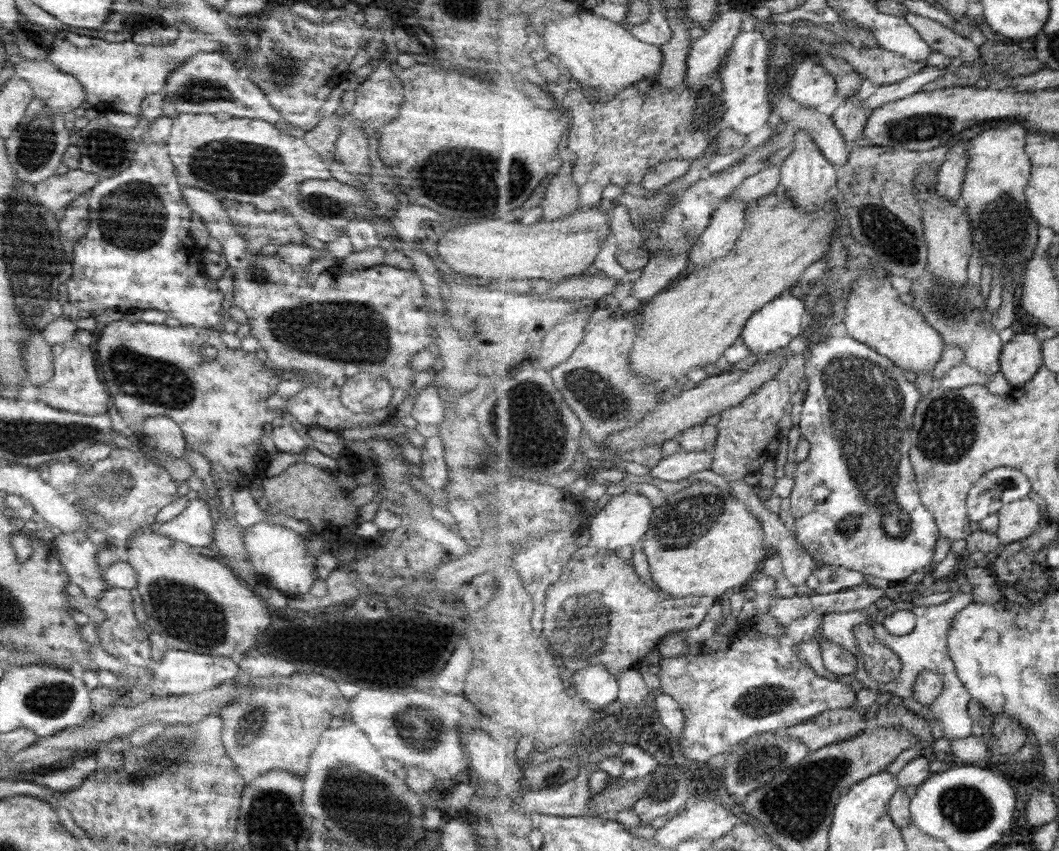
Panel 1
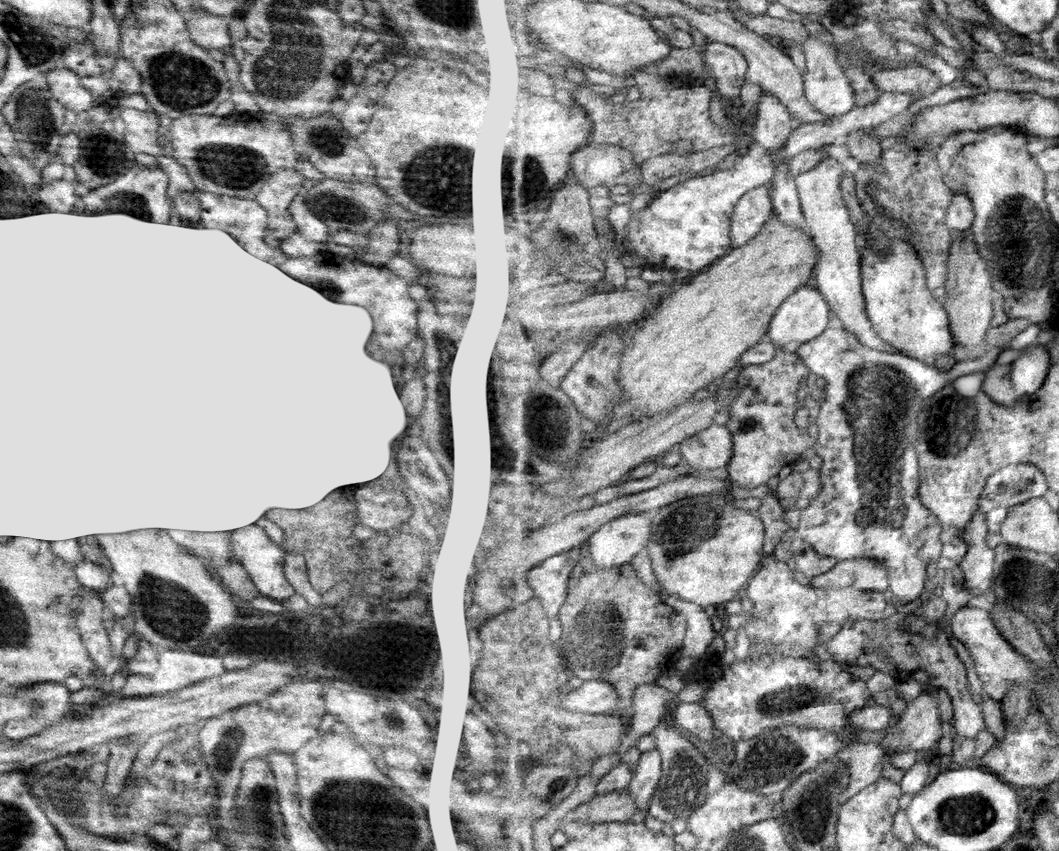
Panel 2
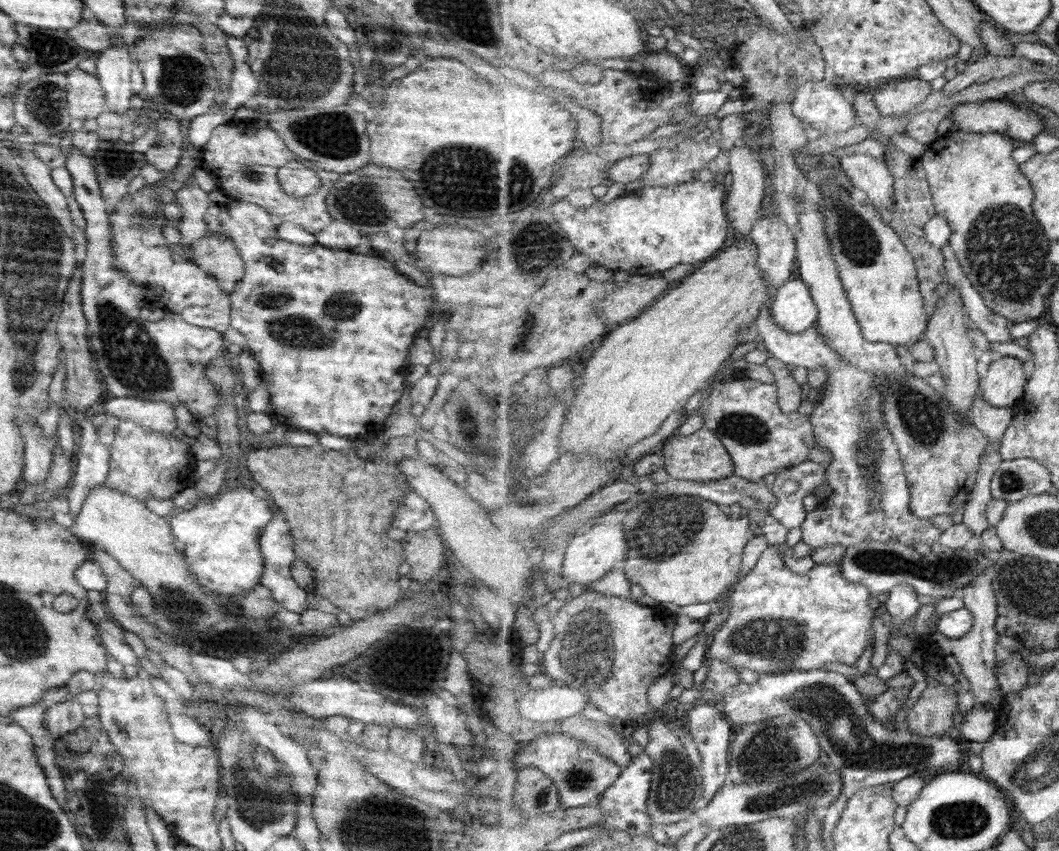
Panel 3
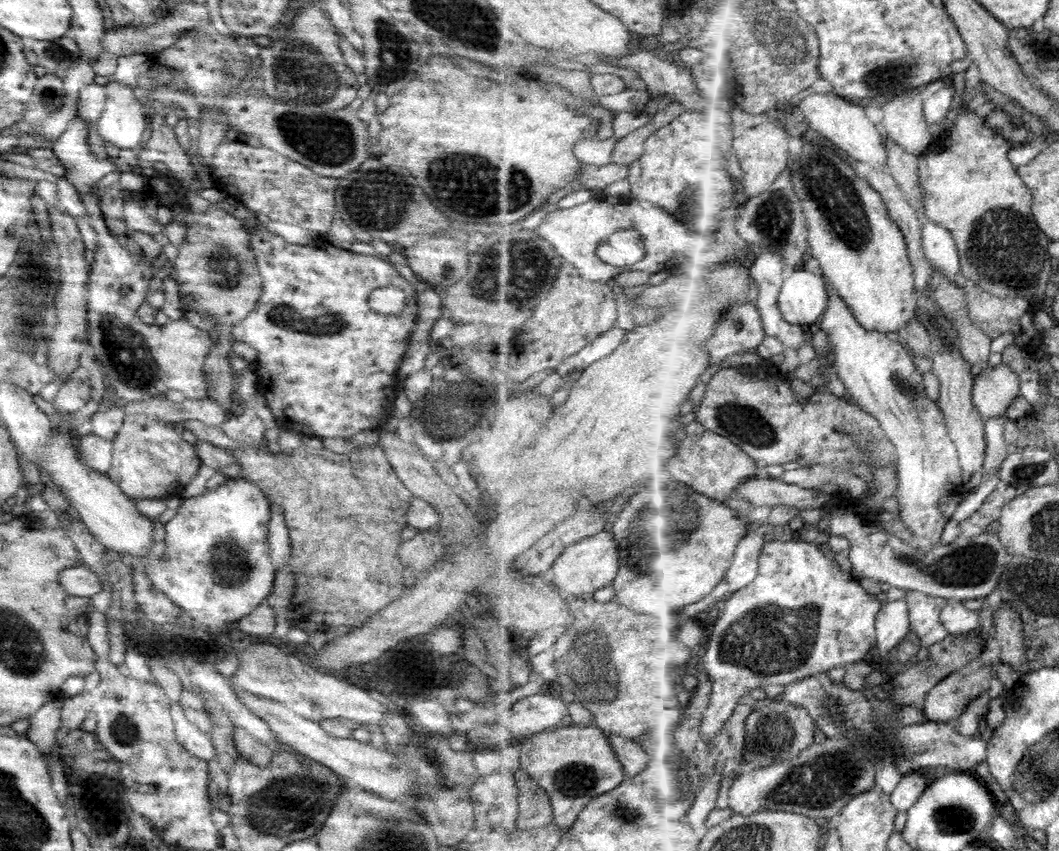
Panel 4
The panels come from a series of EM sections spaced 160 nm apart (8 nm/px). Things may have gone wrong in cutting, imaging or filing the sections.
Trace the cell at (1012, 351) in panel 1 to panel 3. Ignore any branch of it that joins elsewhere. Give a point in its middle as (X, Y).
(1004, 383)

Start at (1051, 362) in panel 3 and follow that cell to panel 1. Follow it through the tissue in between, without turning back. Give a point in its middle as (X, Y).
(960, 434)

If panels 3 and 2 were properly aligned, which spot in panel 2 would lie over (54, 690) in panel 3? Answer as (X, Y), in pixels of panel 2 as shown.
(39, 690)

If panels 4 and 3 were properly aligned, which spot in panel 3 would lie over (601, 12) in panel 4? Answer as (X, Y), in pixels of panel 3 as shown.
(601, 7)

